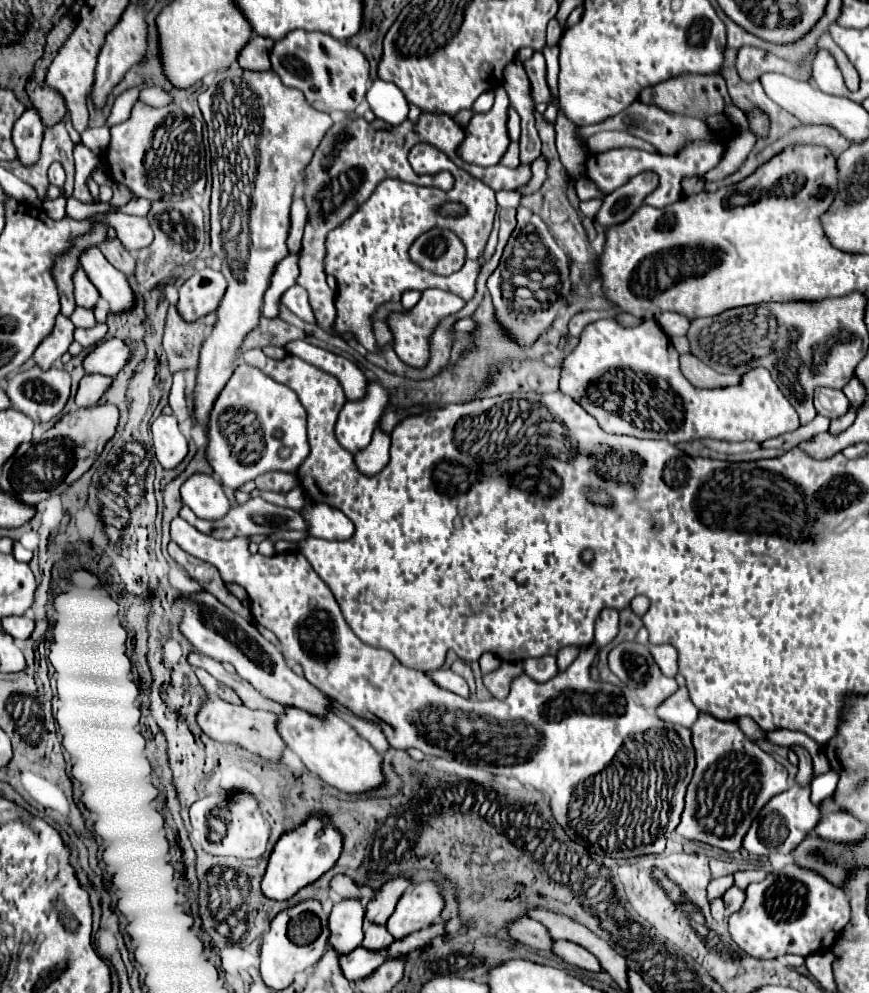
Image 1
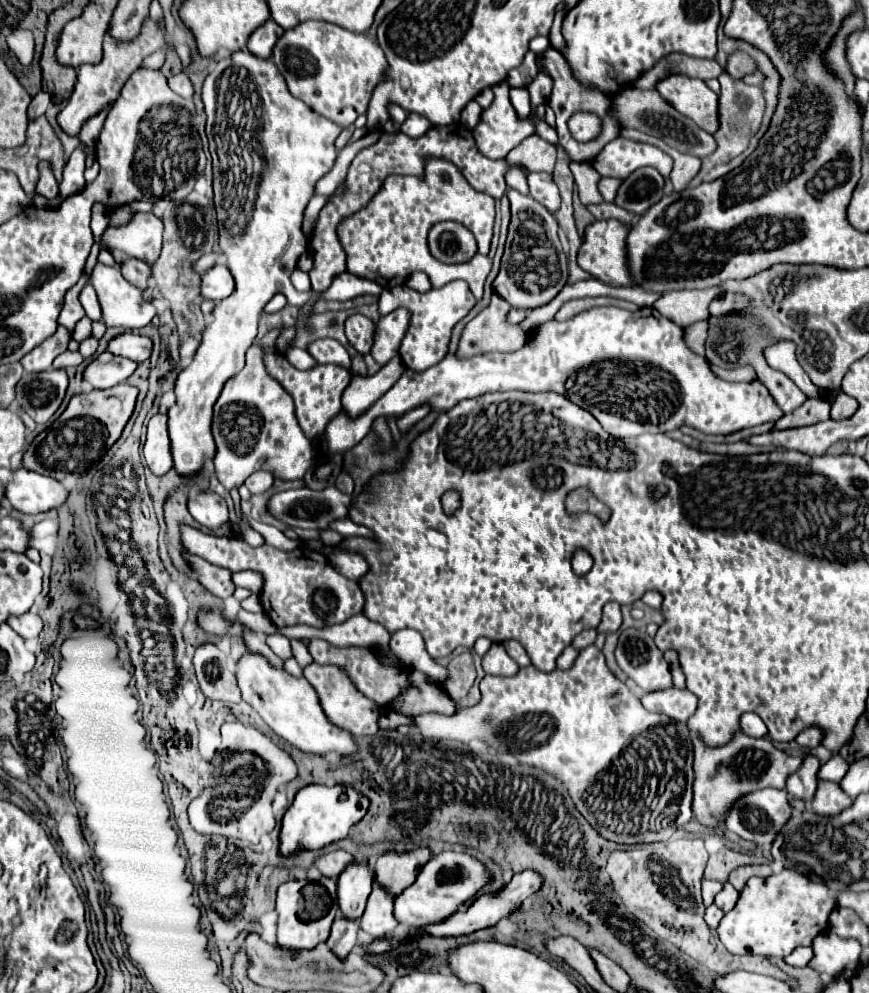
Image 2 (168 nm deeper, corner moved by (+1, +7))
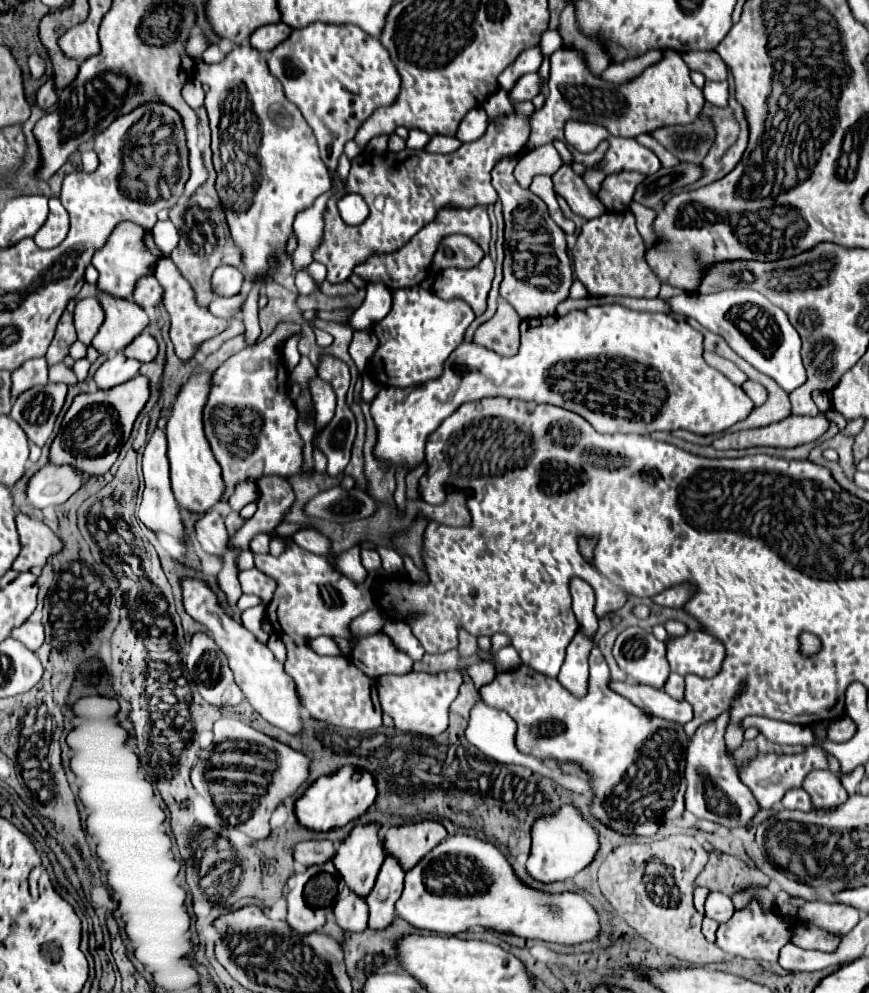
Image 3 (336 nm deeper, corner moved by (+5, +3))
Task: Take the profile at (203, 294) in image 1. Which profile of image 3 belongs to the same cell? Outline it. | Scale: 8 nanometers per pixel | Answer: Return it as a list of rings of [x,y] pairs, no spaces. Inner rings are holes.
[[[219,266],[213,272],[213,292],[217,296],[235,296],[241,292],[245,276],[235,266]]]

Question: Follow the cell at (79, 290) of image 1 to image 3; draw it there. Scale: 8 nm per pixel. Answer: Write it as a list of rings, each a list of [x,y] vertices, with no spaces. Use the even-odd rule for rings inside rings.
[[[83,298],[77,302],[73,312],[73,324],[77,330],[77,338],[89,346],[93,336],[99,332],[101,324],[105,320],[105,312],[97,298]]]

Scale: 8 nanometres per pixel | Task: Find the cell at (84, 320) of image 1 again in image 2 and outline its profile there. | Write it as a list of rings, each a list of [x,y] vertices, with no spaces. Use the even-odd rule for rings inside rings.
[[[85,316],[85,318],[81,318],[79,322],[77,322],[77,326],[75,326],[75,330],[73,330],[73,340],[77,340],[77,342],[81,342],[83,338],[87,338],[89,334],[91,334],[91,320]]]

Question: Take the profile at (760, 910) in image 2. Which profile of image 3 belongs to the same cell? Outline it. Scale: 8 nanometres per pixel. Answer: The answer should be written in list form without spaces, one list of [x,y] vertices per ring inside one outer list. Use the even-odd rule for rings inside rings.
[[[751,902],[745,910],[735,912],[729,922],[719,924],[719,930],[717,930],[717,946],[725,954],[729,954],[729,956],[775,962],[779,958],[779,950],[791,938],[791,924],[793,924],[791,918],[779,916],[773,910],[771,912],[763,912],[757,902]]]

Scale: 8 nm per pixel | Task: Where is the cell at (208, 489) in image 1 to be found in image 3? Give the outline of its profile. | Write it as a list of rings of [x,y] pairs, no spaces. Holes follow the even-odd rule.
[[[211,510],[209,514],[205,514],[205,518],[201,518],[195,526],[195,536],[201,544],[201,548],[207,554],[213,556],[223,556],[223,552],[229,548],[229,534],[225,530],[223,518],[219,516],[217,510]]]

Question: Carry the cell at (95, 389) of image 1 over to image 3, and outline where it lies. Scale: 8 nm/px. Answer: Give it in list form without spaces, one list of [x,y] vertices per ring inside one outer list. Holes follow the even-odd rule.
[[[117,354],[113,358],[109,358],[95,374],[95,382],[101,390],[109,390],[117,384],[123,384],[127,382],[129,378],[137,376],[139,374],[139,368],[141,368],[141,362],[139,360],[131,360],[131,358],[125,358],[123,354]]]

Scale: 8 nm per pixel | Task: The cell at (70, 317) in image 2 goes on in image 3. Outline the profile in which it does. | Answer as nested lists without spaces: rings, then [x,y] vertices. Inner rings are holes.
[[[65,312],[61,316],[61,322],[57,324],[57,332],[55,332],[55,338],[45,354],[45,360],[47,360],[47,366],[53,366],[53,364],[59,364],[65,360],[65,356],[69,354],[69,348],[71,344],[77,340],[75,336],[75,330],[73,330],[73,316],[69,312]]]

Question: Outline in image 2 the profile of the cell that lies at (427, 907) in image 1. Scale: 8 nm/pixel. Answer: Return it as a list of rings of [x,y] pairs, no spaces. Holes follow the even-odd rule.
[[[441,852],[431,858],[425,868],[421,868],[417,880],[403,890],[395,900],[395,918],[403,930],[413,930],[419,926],[435,924],[457,912],[457,908],[475,896],[475,892],[487,882],[487,872],[483,864],[463,852]]]

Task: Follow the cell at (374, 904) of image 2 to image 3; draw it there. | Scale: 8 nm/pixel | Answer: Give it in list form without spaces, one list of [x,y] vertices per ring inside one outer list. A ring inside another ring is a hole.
[[[387,854],[381,866],[381,872],[377,876],[377,882],[367,896],[369,926],[381,928],[381,926],[387,926],[395,918],[395,902],[401,896],[403,878],[405,878],[403,866],[399,864],[395,856]]]

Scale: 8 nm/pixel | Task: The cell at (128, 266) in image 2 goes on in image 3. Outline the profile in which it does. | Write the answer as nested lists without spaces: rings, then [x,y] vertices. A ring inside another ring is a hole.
[[[155,276],[141,278],[141,282],[137,282],[137,290],[133,292],[133,302],[137,302],[143,310],[159,306],[161,300],[163,300],[163,288],[155,280]]]

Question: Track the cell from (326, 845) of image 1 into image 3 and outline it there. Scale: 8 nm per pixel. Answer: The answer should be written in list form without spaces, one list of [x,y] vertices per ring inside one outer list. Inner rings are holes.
[[[343,766],[337,772],[315,780],[305,790],[305,794],[297,800],[295,814],[299,818],[299,824],[303,824],[305,828],[327,832],[327,830],[345,826],[353,818],[359,818],[375,802],[375,796],[377,796],[377,786],[369,772],[357,770],[353,766]]]

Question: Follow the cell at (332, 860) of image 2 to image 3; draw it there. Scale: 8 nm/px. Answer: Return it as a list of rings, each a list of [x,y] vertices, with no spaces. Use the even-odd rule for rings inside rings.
[[[307,840],[295,846],[293,858],[301,866],[311,866],[311,864],[323,862],[325,858],[333,858],[333,854],[335,854],[335,848],[329,840]]]

